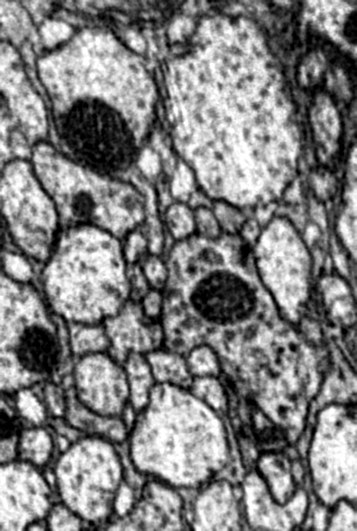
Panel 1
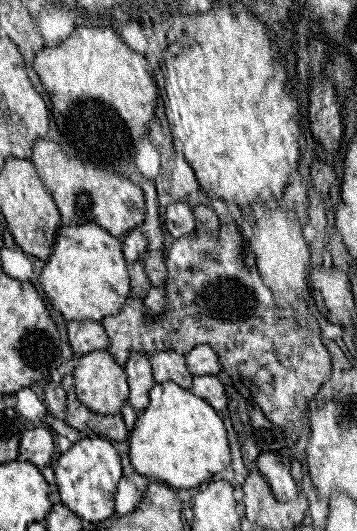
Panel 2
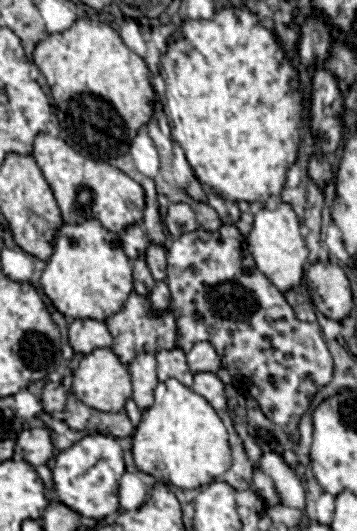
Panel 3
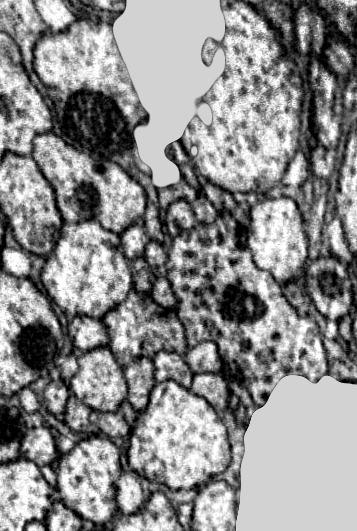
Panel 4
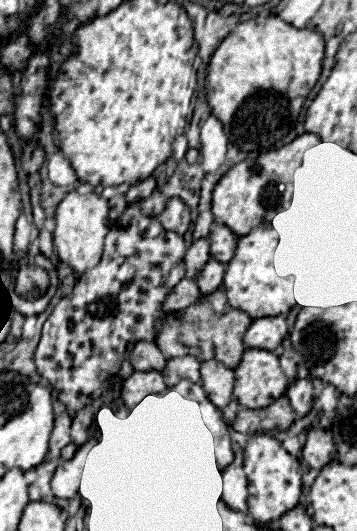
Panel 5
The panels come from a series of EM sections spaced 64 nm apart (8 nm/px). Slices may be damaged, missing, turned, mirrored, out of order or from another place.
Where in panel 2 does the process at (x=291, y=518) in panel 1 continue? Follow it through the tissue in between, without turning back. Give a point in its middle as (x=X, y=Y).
(x=263, y=510)

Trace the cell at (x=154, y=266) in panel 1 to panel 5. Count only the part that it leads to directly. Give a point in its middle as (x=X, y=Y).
(x=196, y=258)

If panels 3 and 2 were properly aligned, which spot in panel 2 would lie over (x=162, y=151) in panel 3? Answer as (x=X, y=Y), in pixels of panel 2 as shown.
(x=162, y=149)

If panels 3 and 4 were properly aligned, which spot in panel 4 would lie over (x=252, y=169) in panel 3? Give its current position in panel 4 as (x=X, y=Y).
(x=250, y=164)

